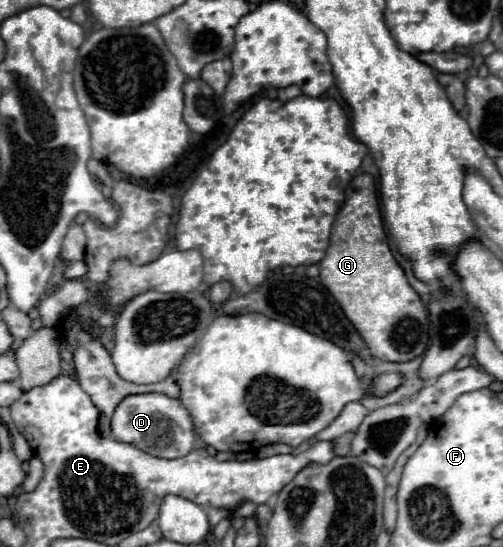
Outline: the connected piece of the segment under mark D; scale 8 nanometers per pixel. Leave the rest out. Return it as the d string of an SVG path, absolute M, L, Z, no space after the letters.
M161 393L131 395L119 403L113 413L111 431L117 441L131 443L149 455L161 459L177 459L187 455L195 443L195 429L189 417L189 411L181 405L179 399L171 399Z

